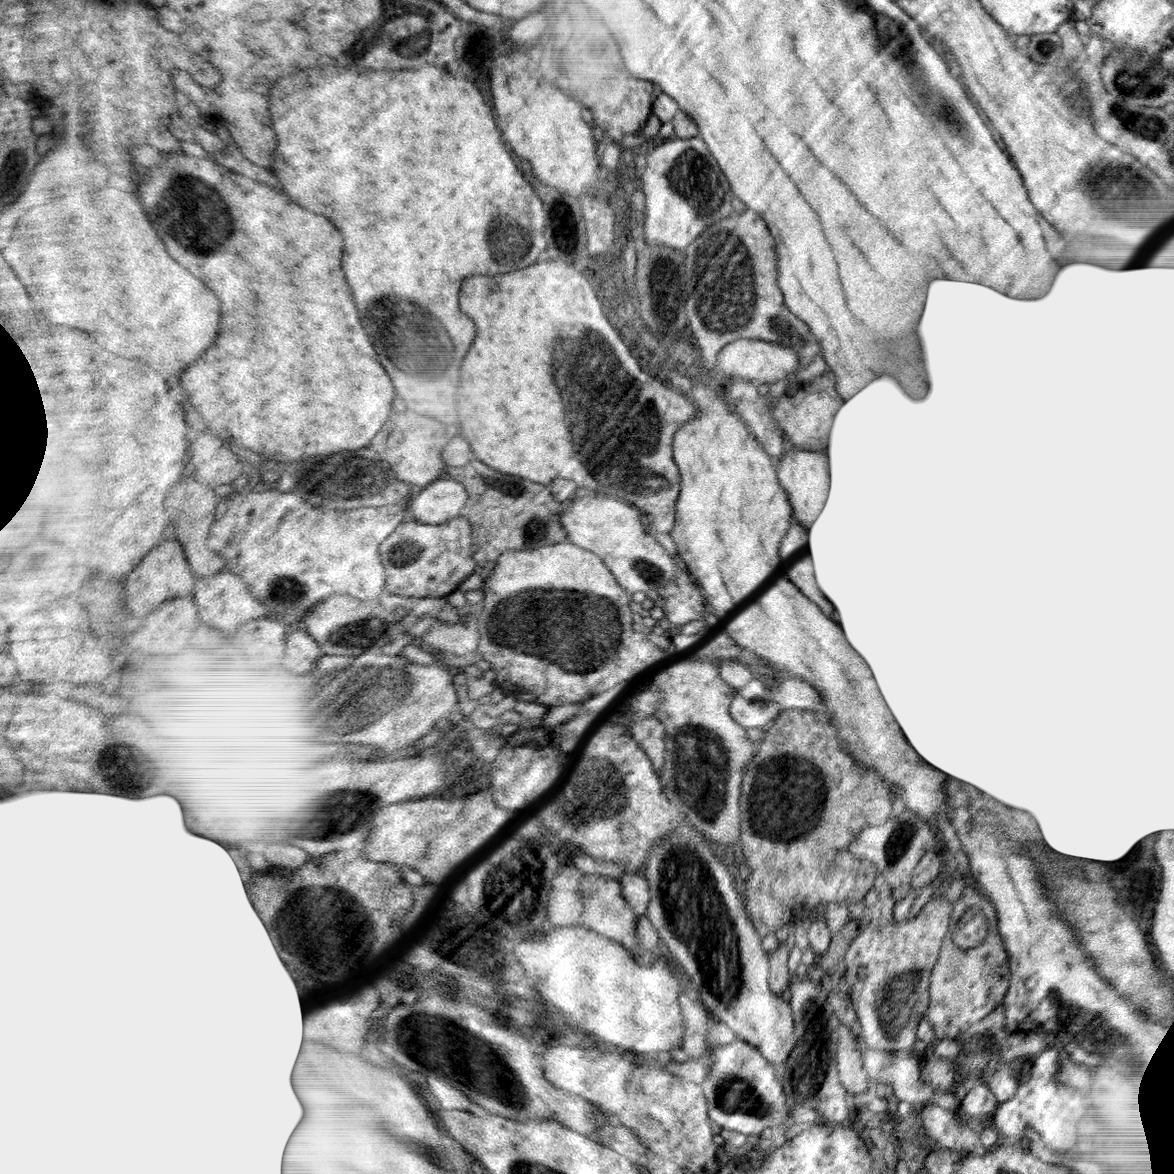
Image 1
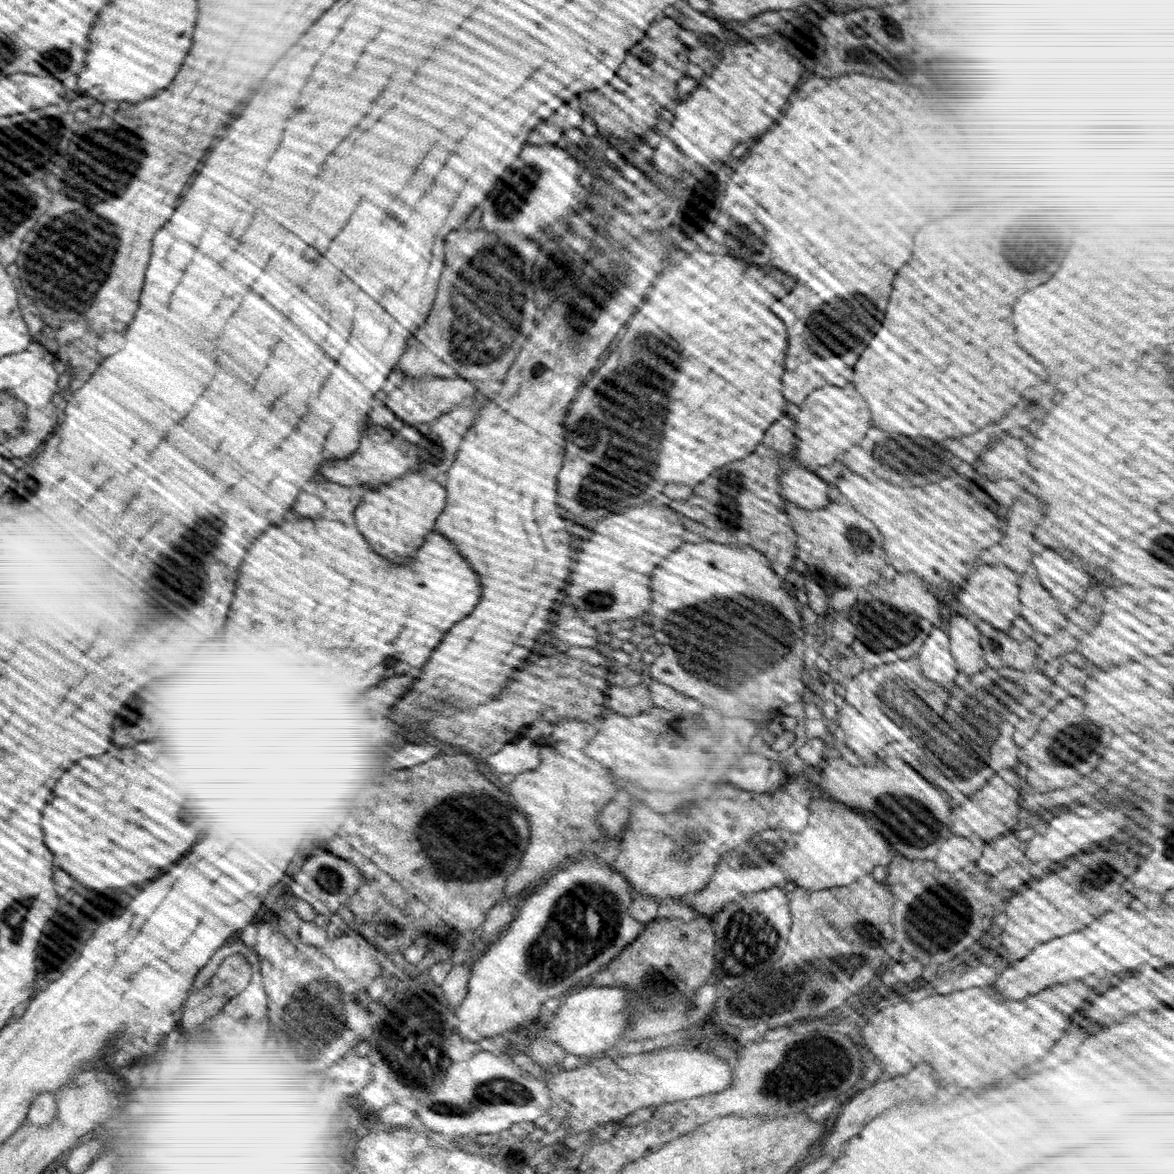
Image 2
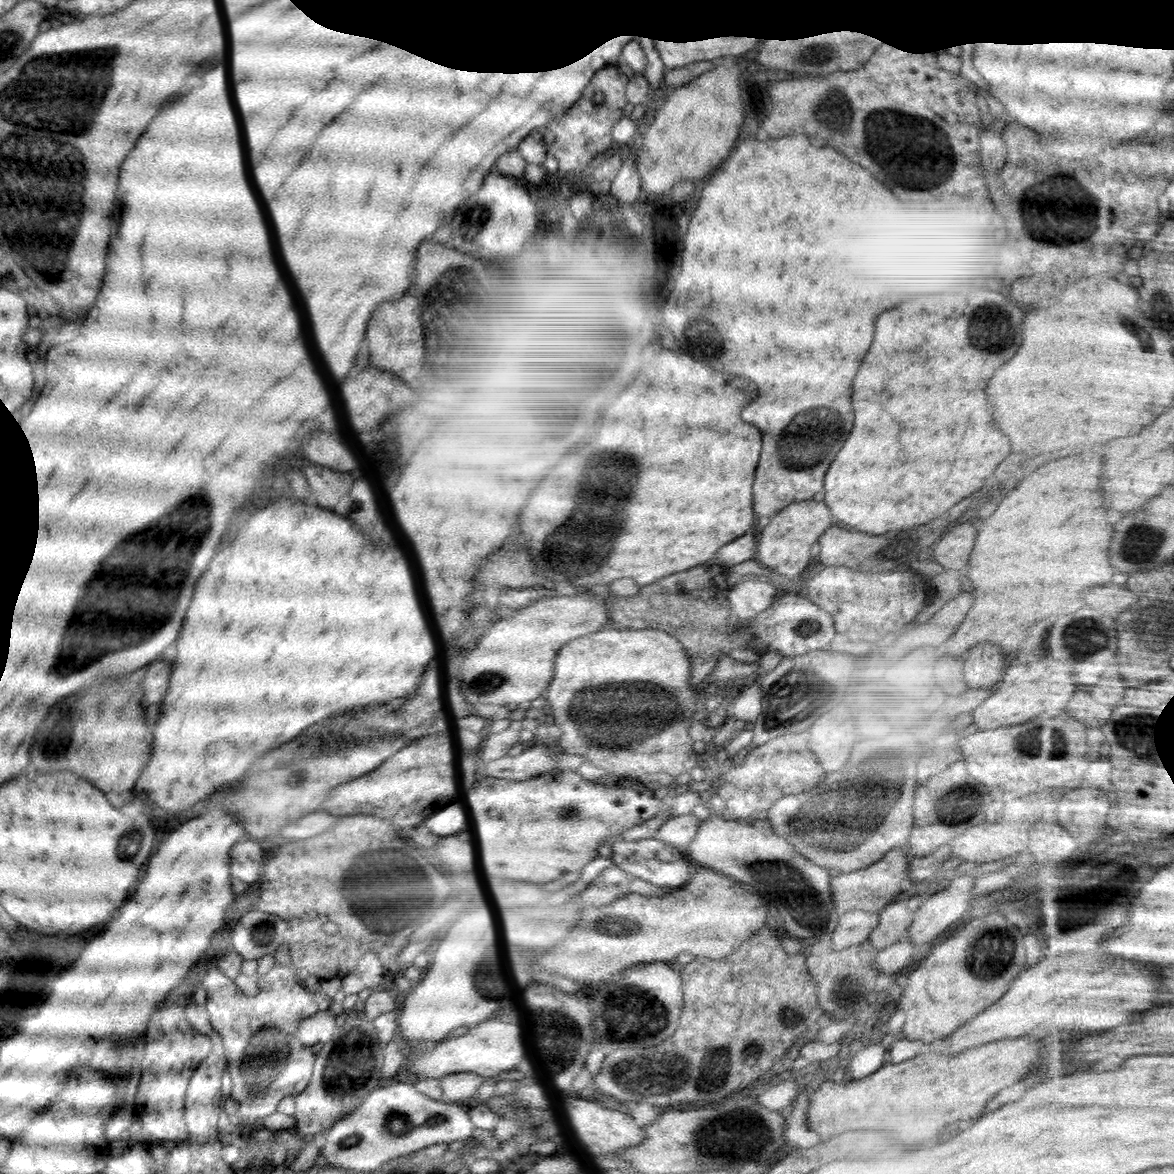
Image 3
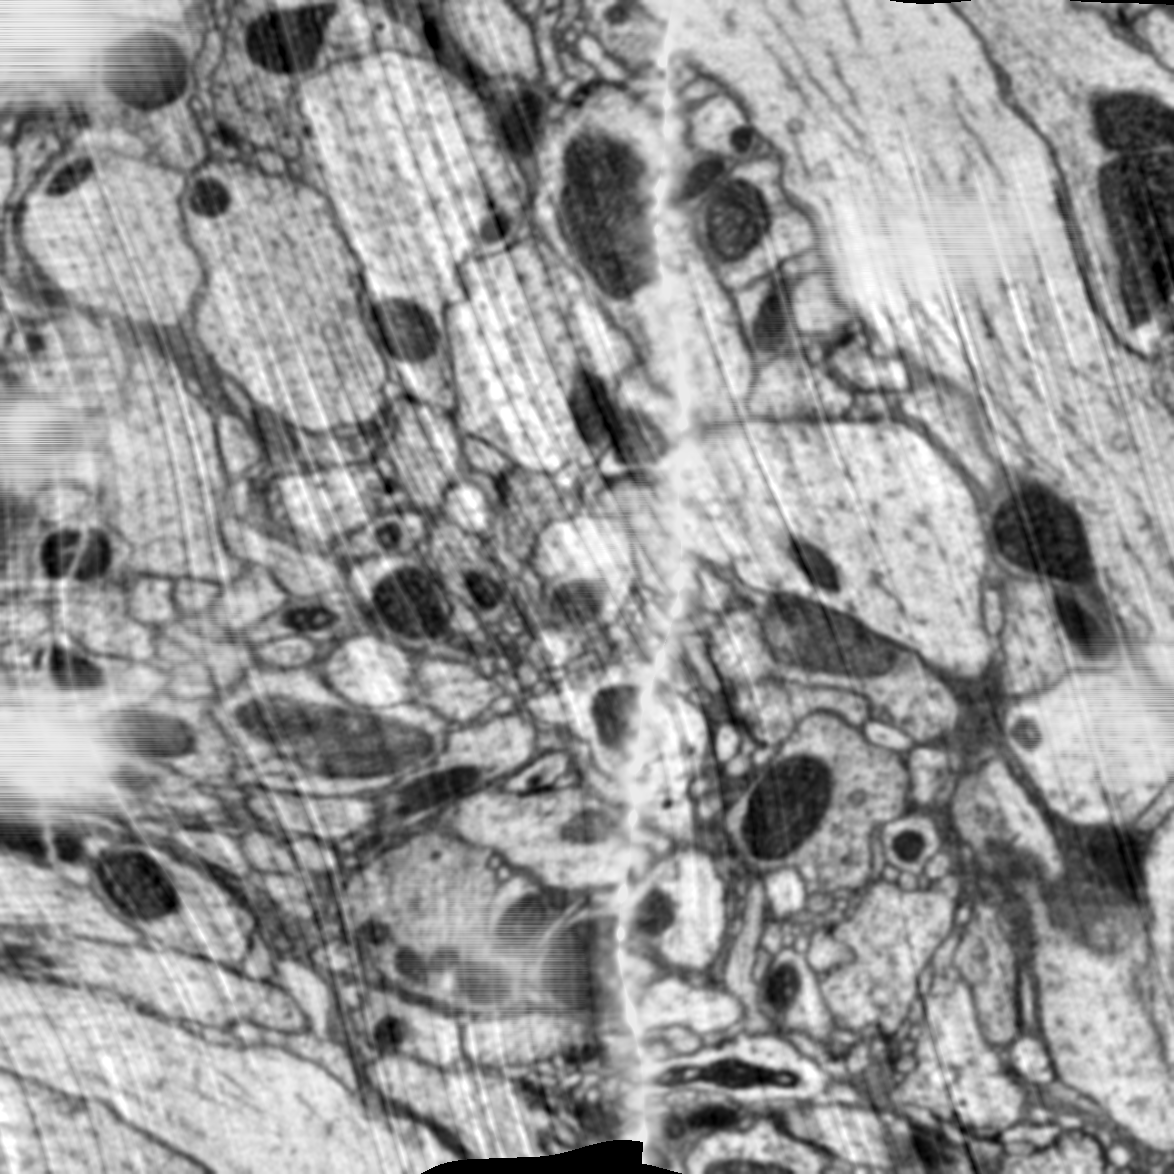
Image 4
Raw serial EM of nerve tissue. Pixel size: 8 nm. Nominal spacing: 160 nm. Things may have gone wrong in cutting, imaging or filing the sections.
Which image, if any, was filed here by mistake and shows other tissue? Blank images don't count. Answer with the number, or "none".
none

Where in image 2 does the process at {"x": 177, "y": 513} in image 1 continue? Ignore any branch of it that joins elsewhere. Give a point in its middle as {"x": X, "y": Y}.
{"x": 1015, "y": 552}

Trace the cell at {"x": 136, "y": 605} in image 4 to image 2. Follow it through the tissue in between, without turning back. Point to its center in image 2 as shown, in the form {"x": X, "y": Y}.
{"x": 1065, "y": 579}

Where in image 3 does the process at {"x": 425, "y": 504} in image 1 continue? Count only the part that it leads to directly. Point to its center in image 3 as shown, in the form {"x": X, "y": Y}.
{"x": 752, "y": 597}

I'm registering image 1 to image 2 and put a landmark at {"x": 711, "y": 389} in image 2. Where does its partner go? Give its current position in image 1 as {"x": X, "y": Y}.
{"x": 532, "y": 408}

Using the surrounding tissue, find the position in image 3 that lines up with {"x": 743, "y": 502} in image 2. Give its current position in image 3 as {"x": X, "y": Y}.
{"x": 694, "y": 598}

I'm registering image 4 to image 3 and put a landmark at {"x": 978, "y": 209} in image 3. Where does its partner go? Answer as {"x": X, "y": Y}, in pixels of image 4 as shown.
{"x": 220, "y": 80}

